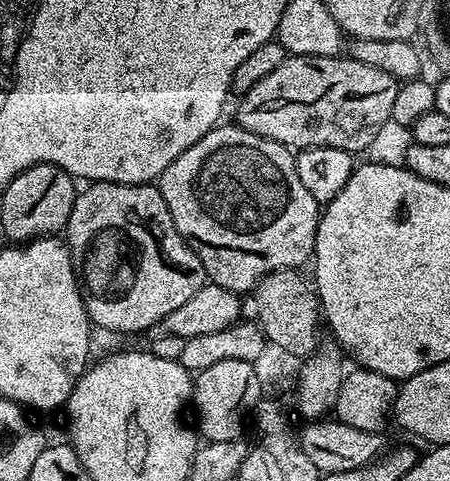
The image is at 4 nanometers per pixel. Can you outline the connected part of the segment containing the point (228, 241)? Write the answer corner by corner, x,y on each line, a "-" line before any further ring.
238,124
217,125
198,144
186,148
178,160
167,166
158,179
162,200
170,208
174,228
188,242
188,247
202,260
207,281
226,286
241,296
255,291
261,278
275,270
296,270
313,257
316,229
322,213
321,203
306,192
298,176
293,151
269,138
246,132

